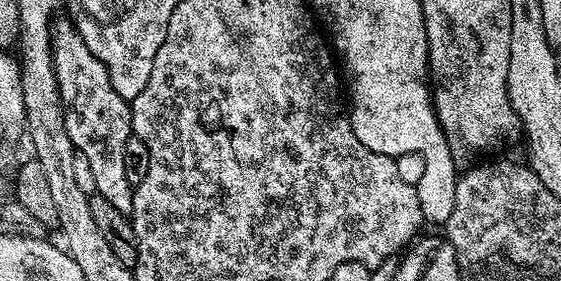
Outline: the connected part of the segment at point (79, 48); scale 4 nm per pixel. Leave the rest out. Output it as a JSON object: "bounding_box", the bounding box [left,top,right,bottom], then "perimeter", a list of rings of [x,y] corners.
{"bounding_box":[51,18,135,217],"perimeter":[[[59,18],[52,23],[51,49],[57,74],[57,86],[61,94],[60,102],[63,103],[63,113],[65,114],[65,130],[73,142],[76,152],[85,154],[86,160],[89,161],[96,187],[94,195],[105,198],[116,210],[121,210],[121,214],[130,217],[135,190],[125,174],[125,142],[133,135],[131,105],[128,100],[121,98],[121,94],[117,94],[117,90],[113,90],[113,82],[109,80],[109,70],[105,70],[101,58],[97,58],[97,54],[93,54],[93,50],[89,50],[89,46],[85,46],[85,38],[81,38],[81,34],[77,34],[75,23],[71,19]]]}

